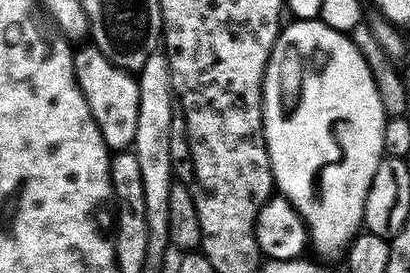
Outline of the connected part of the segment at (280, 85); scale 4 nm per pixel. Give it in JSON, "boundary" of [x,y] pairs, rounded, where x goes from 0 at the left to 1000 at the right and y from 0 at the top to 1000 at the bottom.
{"boundary":[[[722,70],[685,110],[654,216],[644,282],[644,527],[663,608],[671,696],[717,751],[751,842],[759,901],[810,934],[851,901],[880,842],[888,755],[912,634],[937,557],[941,425],[912,282],[837,114],[805,106],[778,70]]]}

